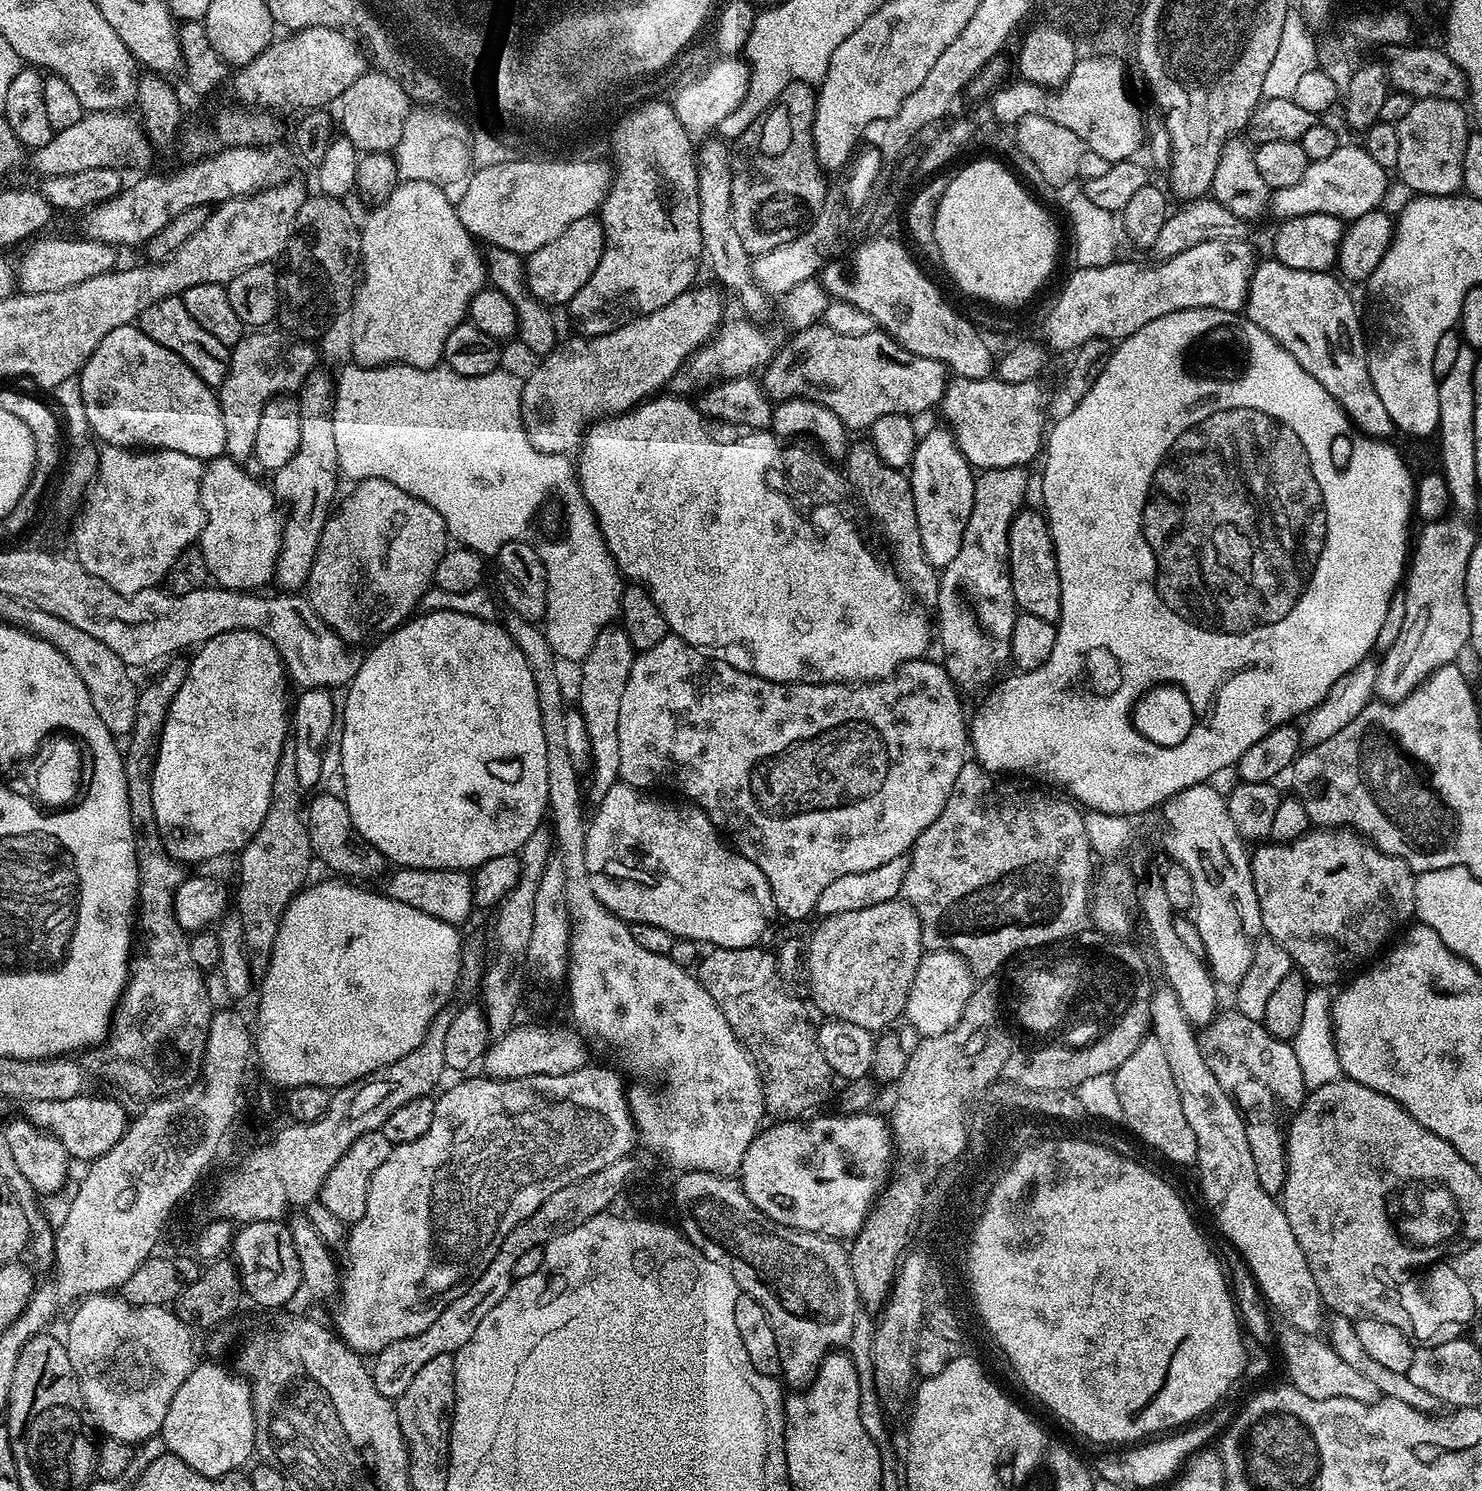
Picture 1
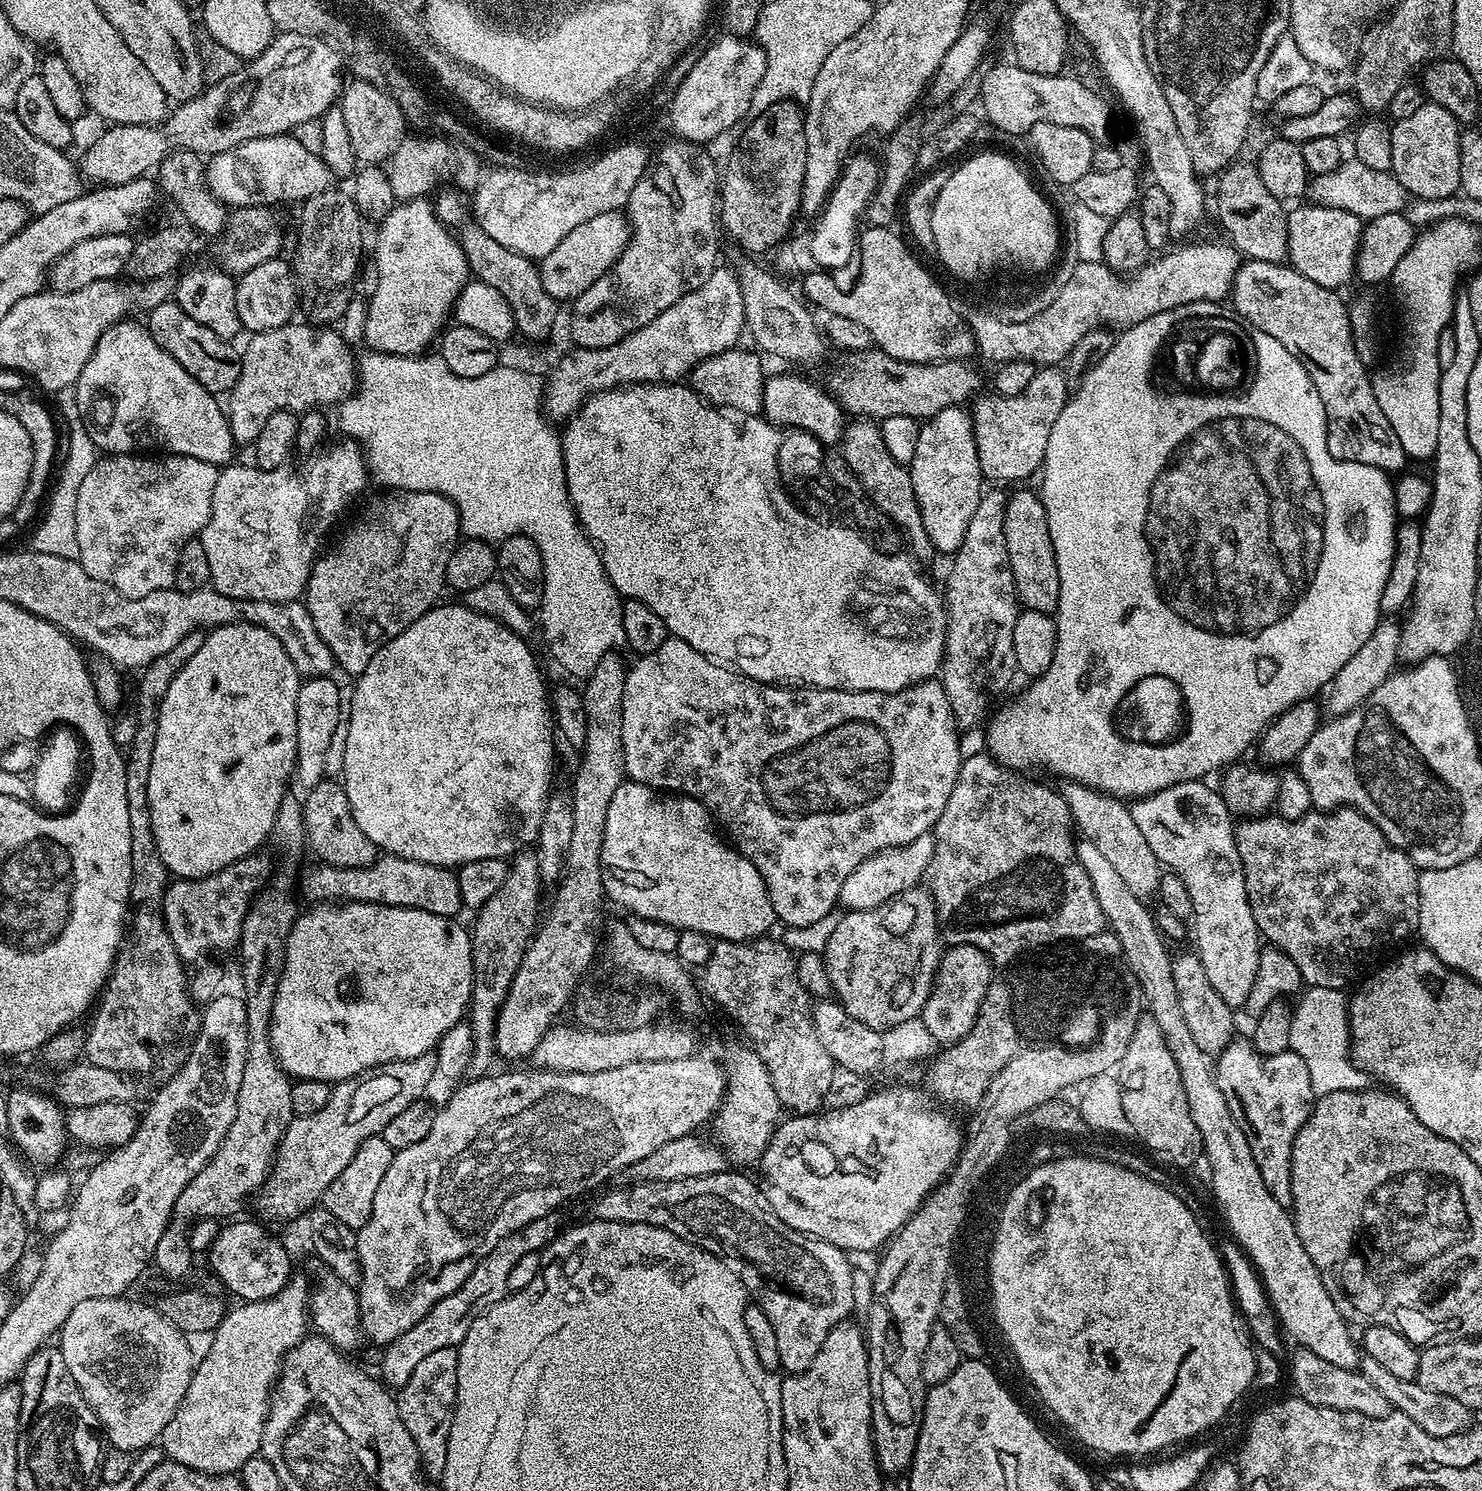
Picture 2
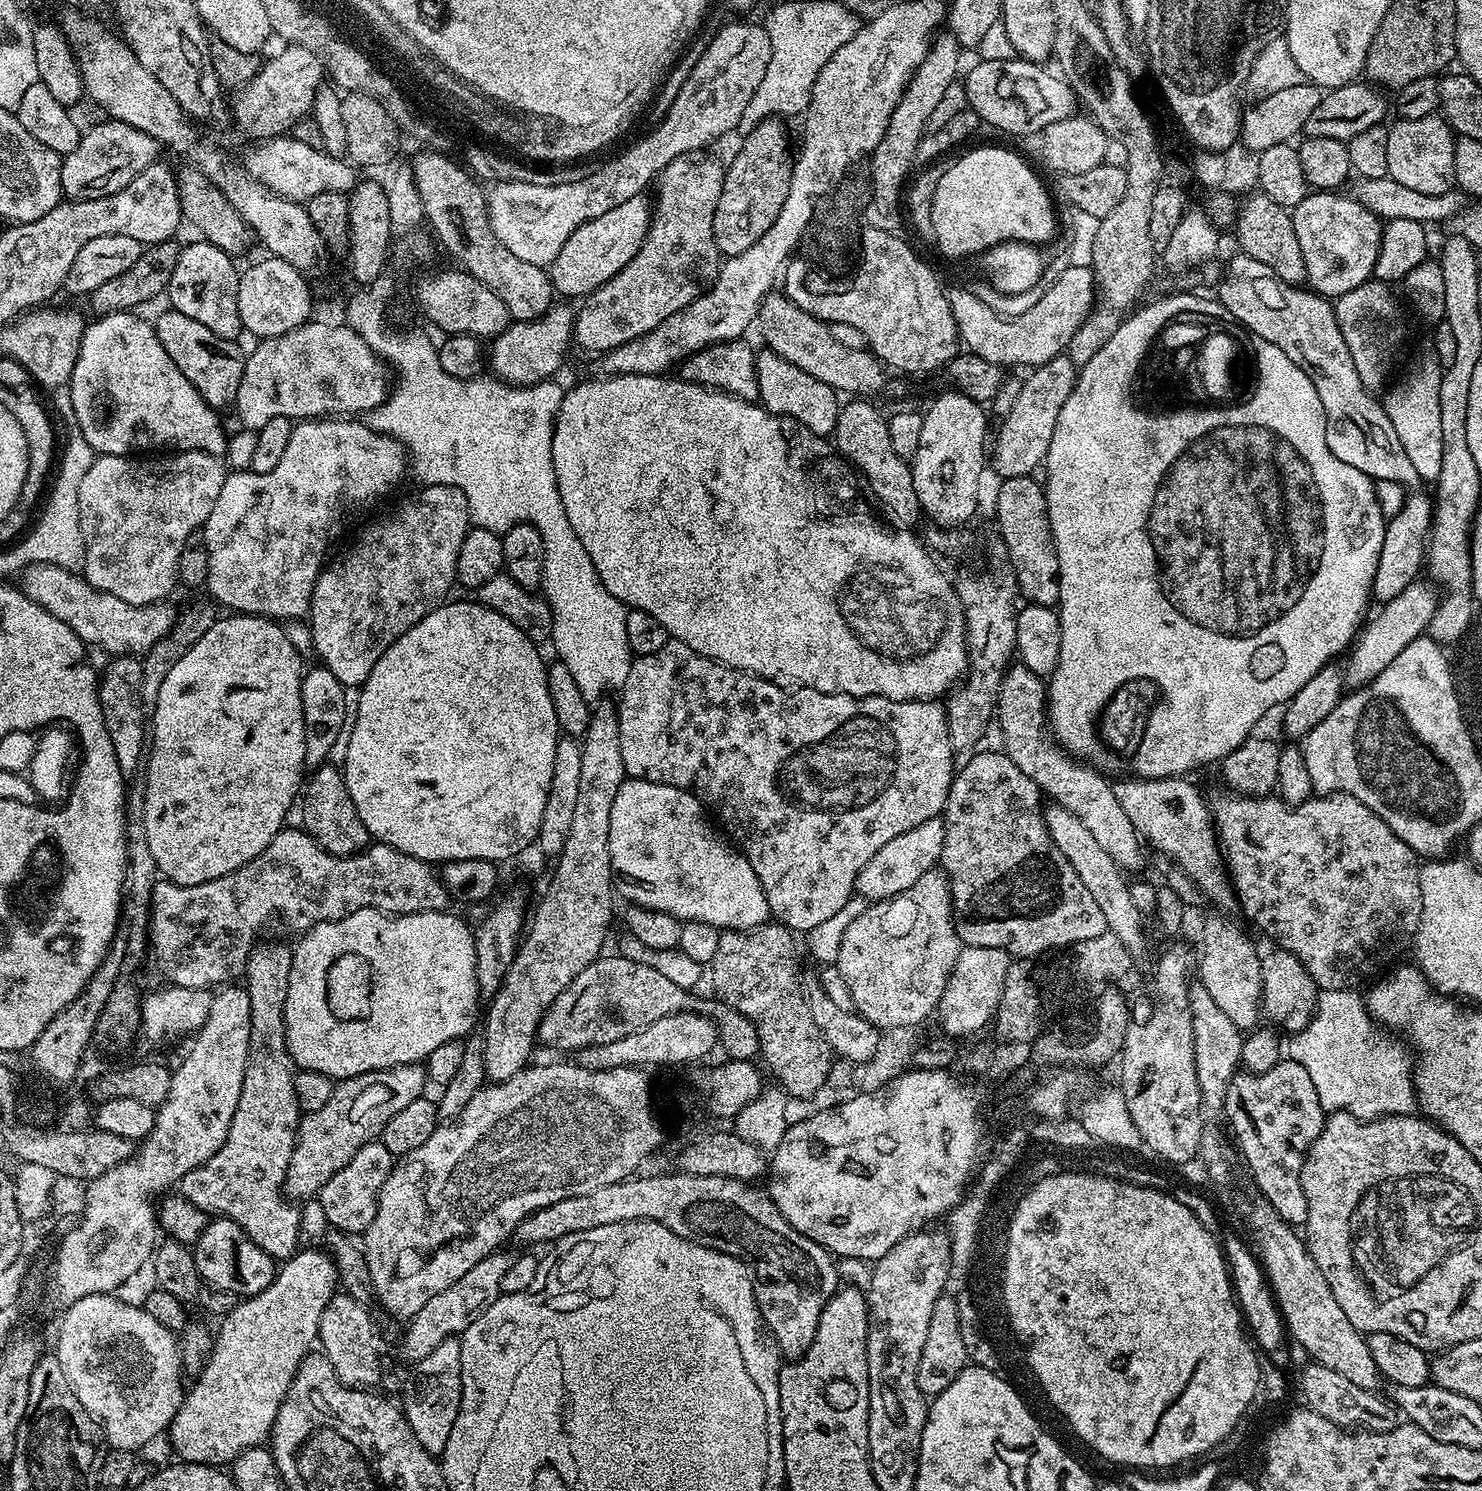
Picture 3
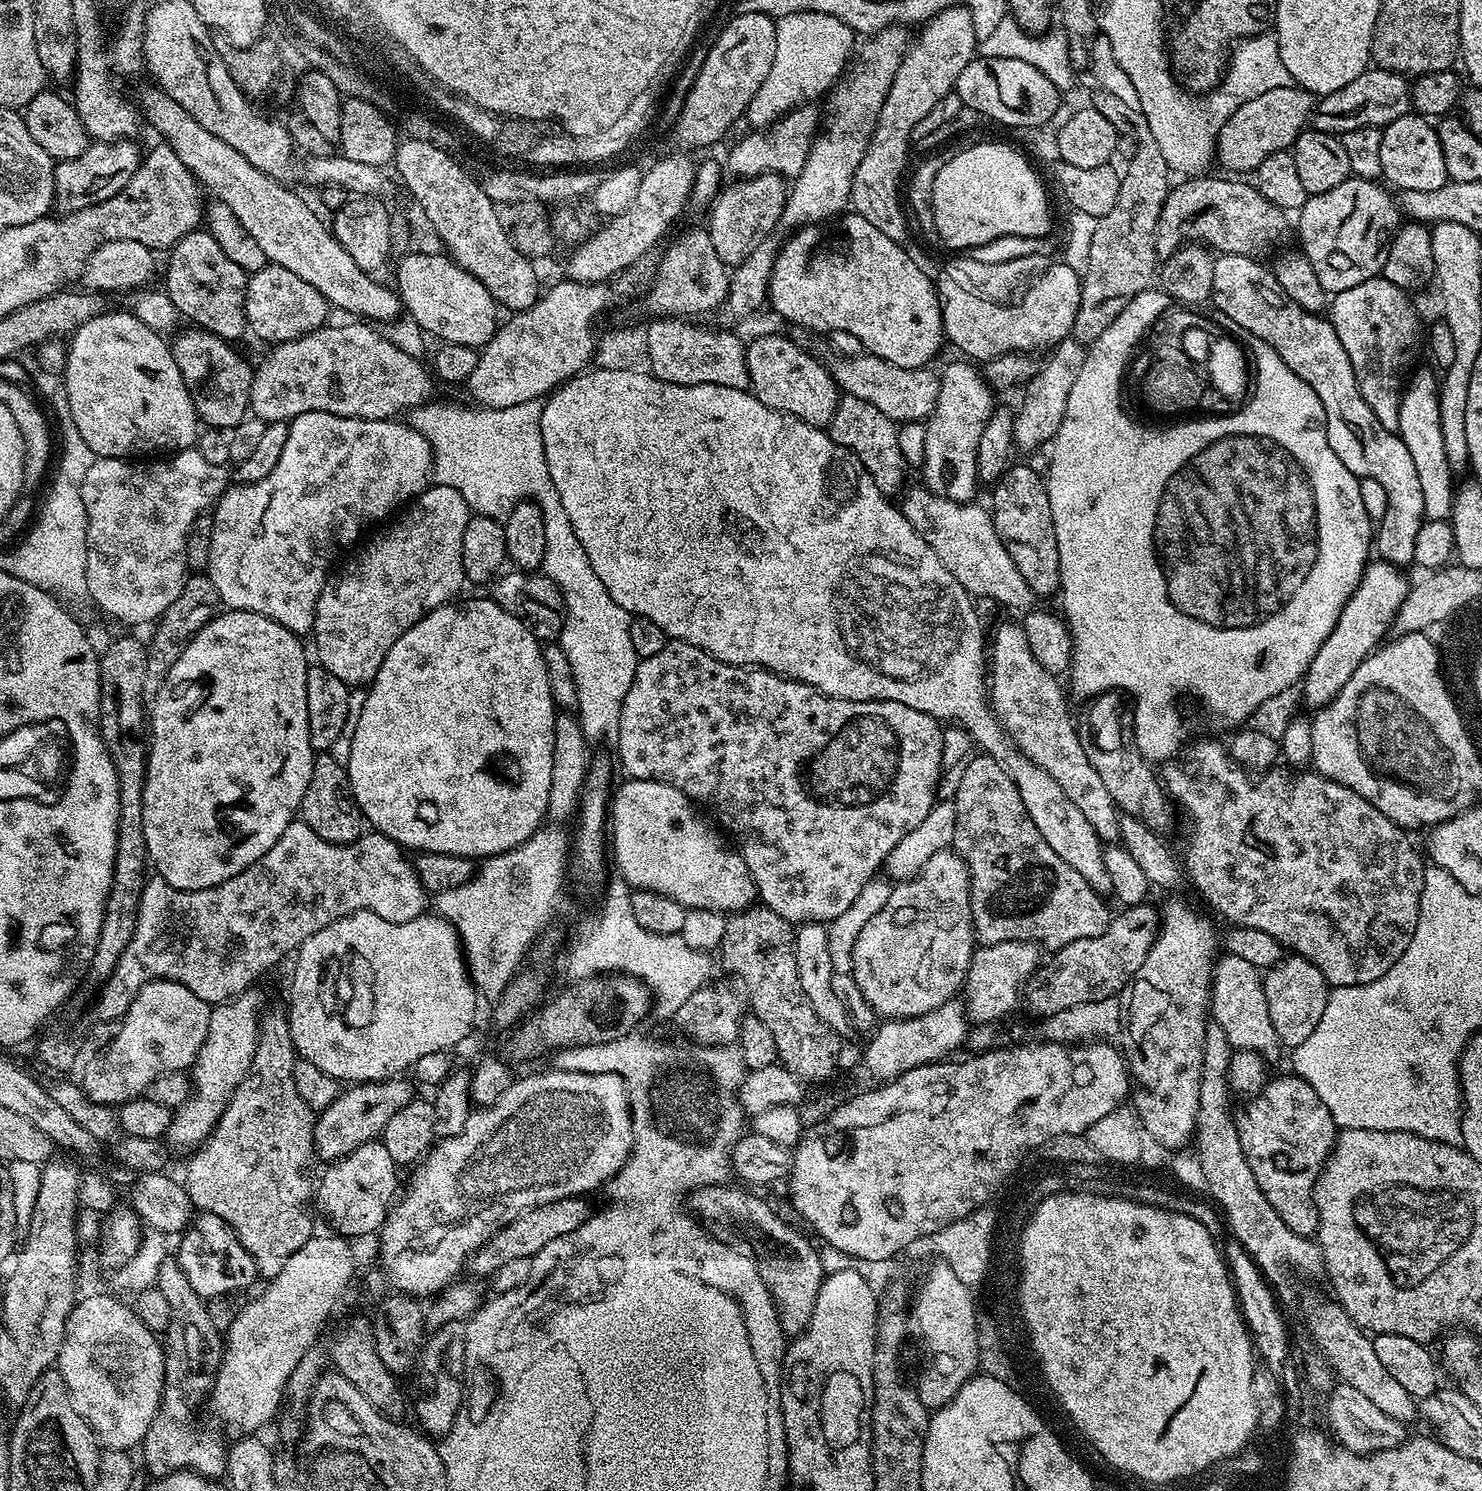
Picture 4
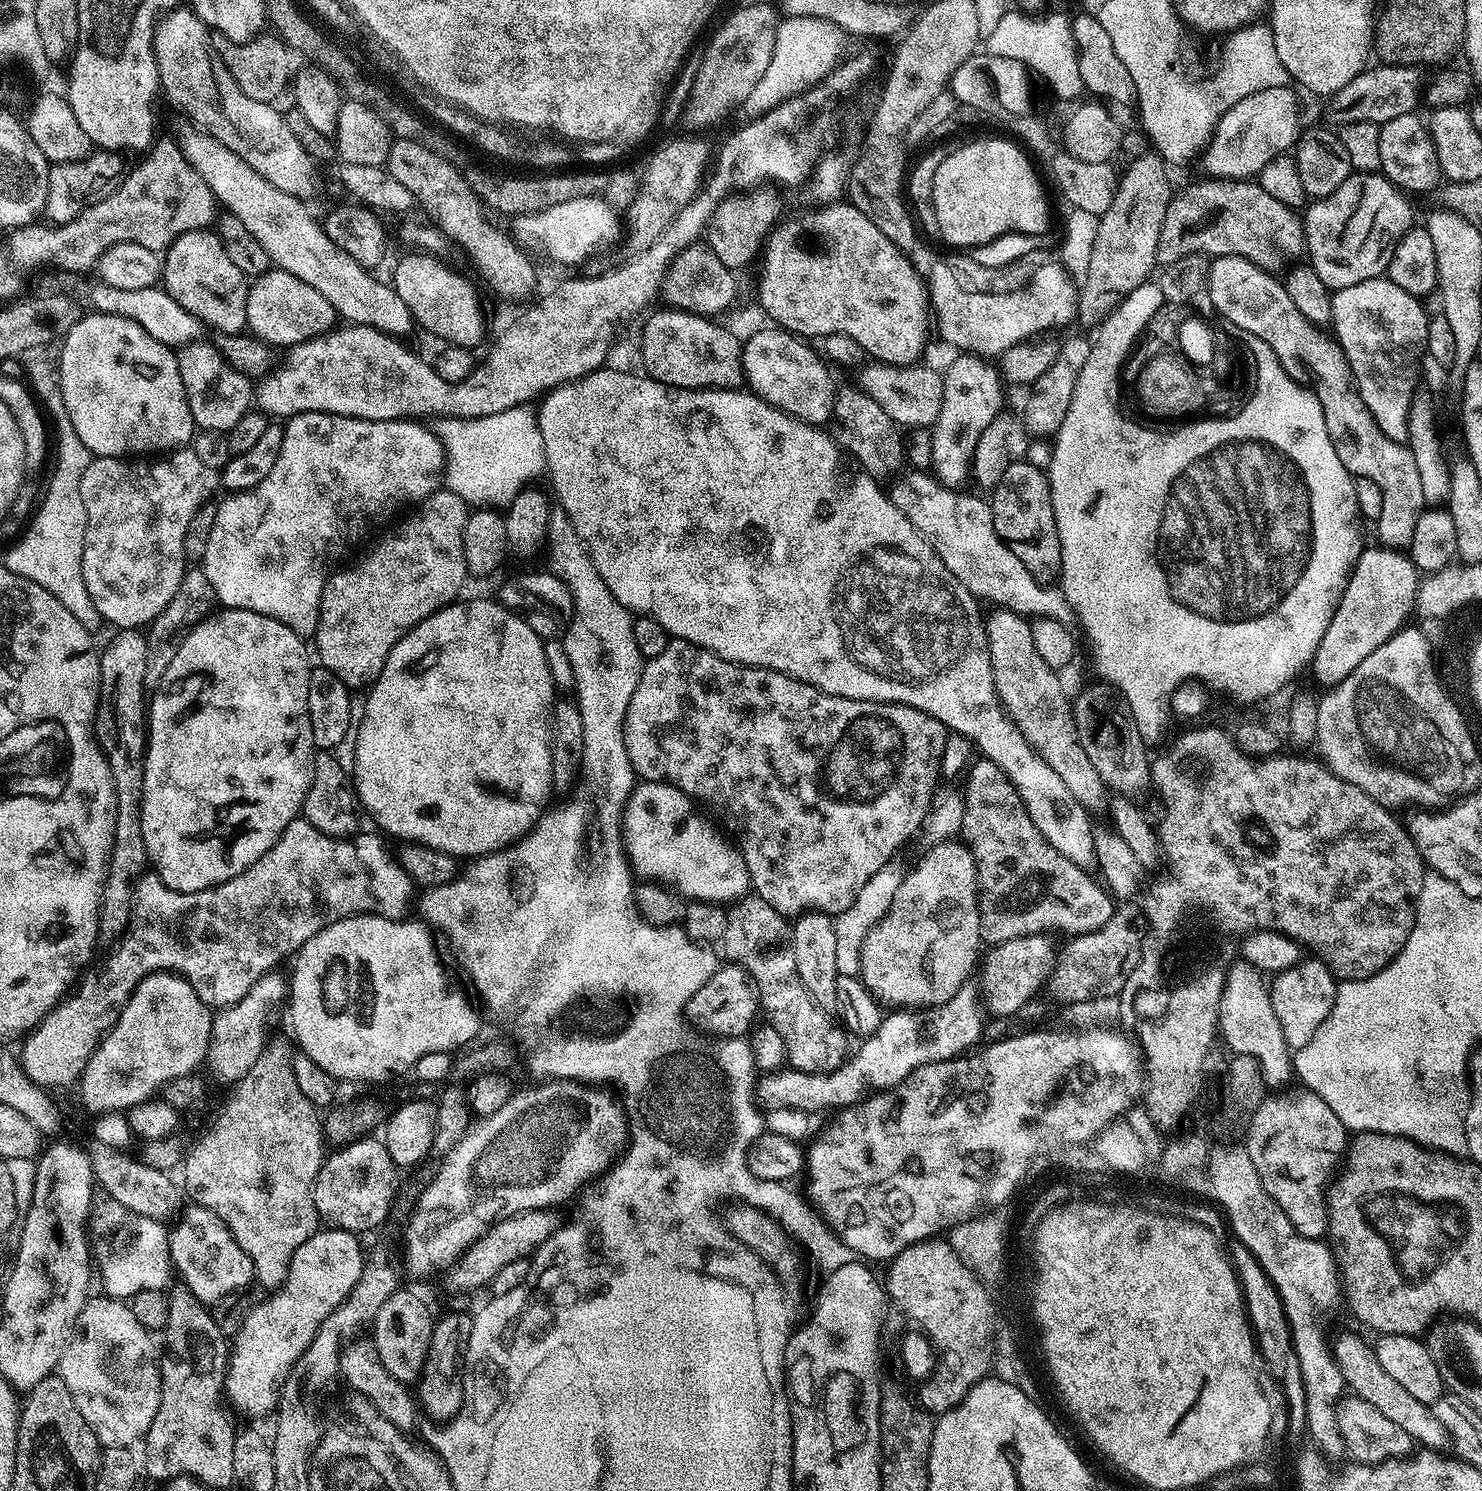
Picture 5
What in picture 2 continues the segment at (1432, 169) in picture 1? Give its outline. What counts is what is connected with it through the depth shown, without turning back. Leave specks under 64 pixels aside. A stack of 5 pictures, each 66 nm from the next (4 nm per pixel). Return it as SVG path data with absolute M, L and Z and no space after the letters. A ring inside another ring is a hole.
M1431 102L1421 103L1410 118L1402 118L1392 124L1390 154L1394 158L1392 175L1402 182L1409 197L1420 200L1444 200L1460 192L1458 174L1458 150L1462 124L1450 110Z

